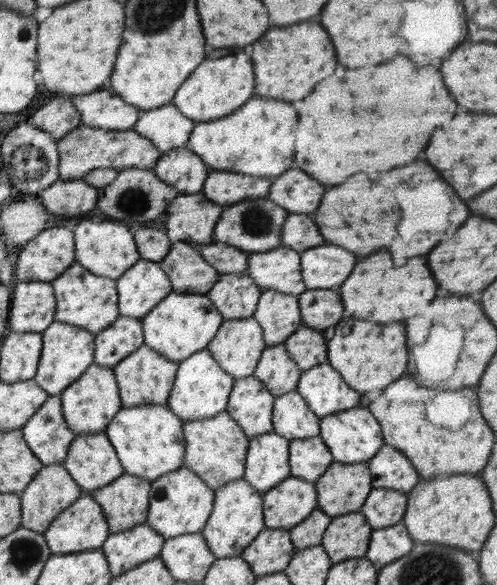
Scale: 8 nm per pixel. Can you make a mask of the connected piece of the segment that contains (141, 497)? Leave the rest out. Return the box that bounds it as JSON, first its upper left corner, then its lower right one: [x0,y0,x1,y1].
[90,472,152,534]

